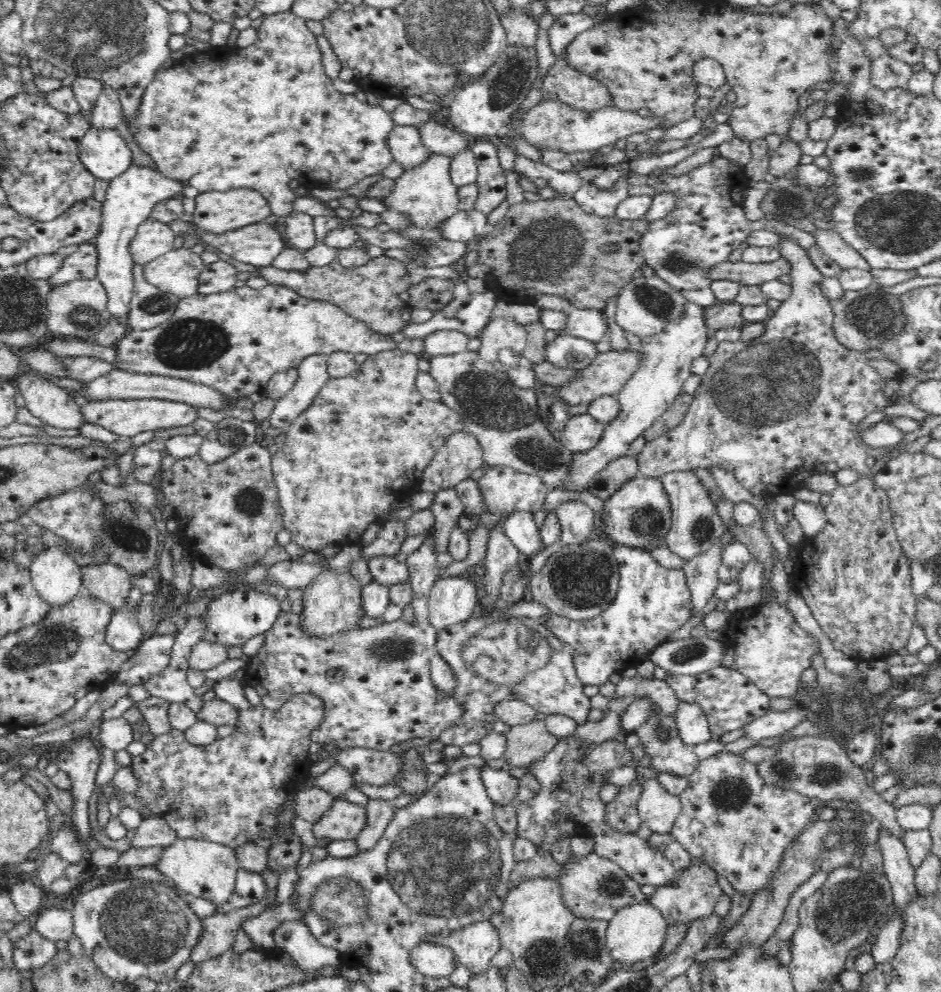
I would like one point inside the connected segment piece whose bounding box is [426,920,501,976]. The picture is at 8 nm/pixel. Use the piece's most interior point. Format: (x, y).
(475, 945)

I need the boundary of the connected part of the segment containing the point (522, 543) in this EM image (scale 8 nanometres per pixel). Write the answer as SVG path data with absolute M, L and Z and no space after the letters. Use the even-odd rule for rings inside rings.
M518 511L507 515L502 519L502 527L525 560L534 556L543 544L534 513Z

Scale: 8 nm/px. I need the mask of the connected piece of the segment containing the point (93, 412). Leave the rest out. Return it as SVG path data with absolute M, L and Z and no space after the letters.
M146 398L87 401L81 403L80 410L86 423L103 426L106 430L125 438L136 436L146 430L156 431L174 428L174 426L188 426L197 418L197 407L191 404Z

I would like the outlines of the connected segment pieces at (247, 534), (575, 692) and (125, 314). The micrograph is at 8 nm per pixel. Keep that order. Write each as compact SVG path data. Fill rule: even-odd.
M255 441L252 444L242 446L242 448L239 448L238 452L228 456L223 462L206 464L202 459L200 459L200 454L198 454L186 459L178 459L170 469L163 470L158 480L159 490L162 490L164 498L168 500L169 504L174 506L174 513L172 516L176 518L179 526L178 531L175 534L179 536L179 542L181 542L183 548L191 554L193 560L198 559L206 565L214 565L215 567L220 567L227 571L235 571L236 569L242 568L242 566L260 560L260 558L262 558L262 556L264 556L272 546L276 546L276 536L278 536L278 532L283 528L283 510L279 505L278 489L271 467L271 461L273 458L274 457L270 454L268 448L261 446L258 441Z
M479 606L470 619L438 632L437 652L455 672L457 686L454 697L465 709L463 722L458 727L449 727L439 741L444 745L462 747L474 742L479 743L488 734L506 734L508 726L495 714L496 704L504 700L520 700L532 706L537 713L547 716L565 715L572 718L577 725L585 724L590 716L591 698L584 694L585 685L578 679L573 662L574 648L554 636L540 619L533 620L531 625L526 620L514 616L502 620L494 619L494 615L490 616L495 611L496 609L487 610Z
M136 162L121 176L110 181L107 187L106 199L102 203L100 233L93 241L98 254L97 279L107 292L107 308L111 317L116 317L128 332L133 331L129 317L134 286L132 266L135 263L130 253L130 244L136 237L138 227L151 218L154 208L180 194L184 187L148 166L138 166Z

